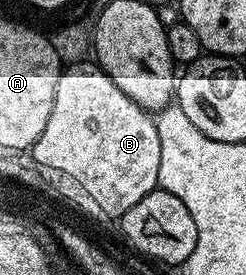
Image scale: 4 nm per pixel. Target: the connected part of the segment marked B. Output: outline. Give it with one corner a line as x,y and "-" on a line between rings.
85,66
62,70
51,117
34,141
31,156
38,165
60,168
80,180
106,217
120,217
158,186
161,142
157,120
123,93
100,66

